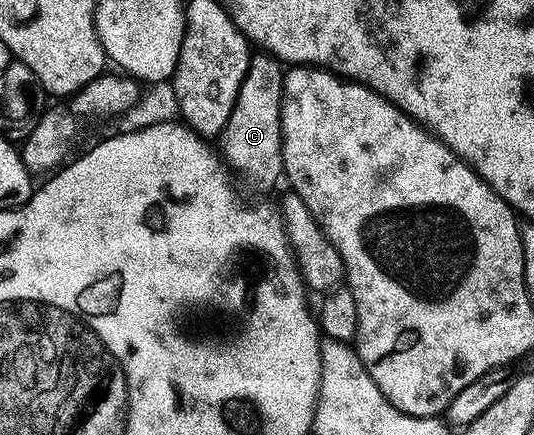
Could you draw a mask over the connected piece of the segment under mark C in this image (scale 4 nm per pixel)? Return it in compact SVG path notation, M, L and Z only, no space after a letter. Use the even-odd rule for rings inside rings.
M258 54L252 59L250 72L244 81L239 103L235 112L231 114L230 124L227 125L222 138L226 154L234 167L238 168L238 174L243 186L254 192L262 192L265 188L273 186L276 176L284 174L284 153L281 150L283 138L281 136L281 108L286 93L286 80L283 67L268 54Z

